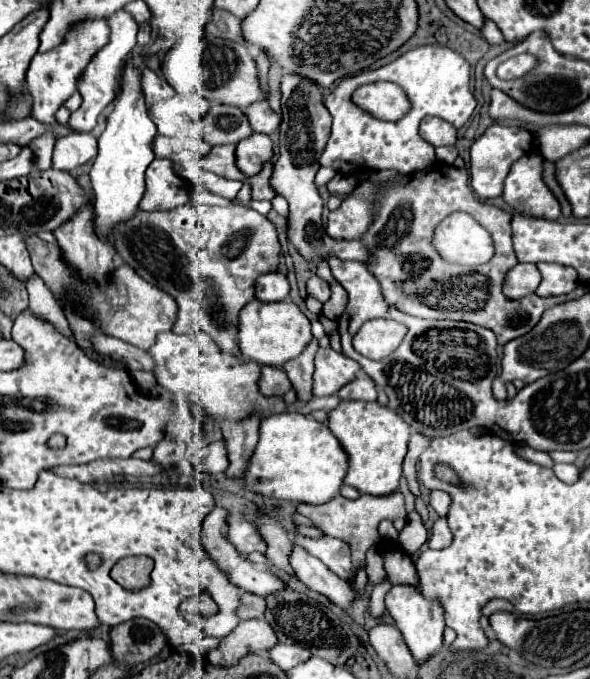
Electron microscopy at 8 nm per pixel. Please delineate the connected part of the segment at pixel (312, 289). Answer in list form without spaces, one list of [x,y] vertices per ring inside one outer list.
[[[315,274],[313,278],[309,278],[309,282],[307,282],[307,292],[309,292],[311,296],[315,296],[321,304],[323,304],[325,300],[329,300],[329,286],[325,286],[325,280],[319,278],[317,274]]]

